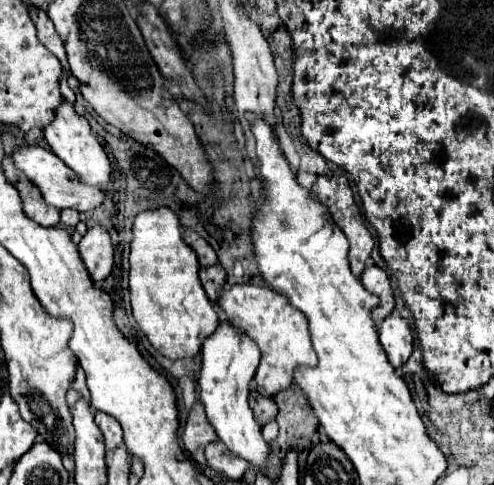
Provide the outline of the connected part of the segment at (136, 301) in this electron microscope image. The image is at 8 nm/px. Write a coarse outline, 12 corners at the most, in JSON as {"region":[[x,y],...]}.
{"region":[[173,210],[141,212],[131,310],[165,358],[219,326]]}

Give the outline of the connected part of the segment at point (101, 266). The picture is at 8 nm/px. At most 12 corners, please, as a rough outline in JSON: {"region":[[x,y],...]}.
{"region":[[91,226],[79,254],[95,282],[113,268],[113,244],[103,226]]}

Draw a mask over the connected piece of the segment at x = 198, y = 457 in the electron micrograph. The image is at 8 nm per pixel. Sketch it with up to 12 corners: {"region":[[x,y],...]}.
{"region":[[203,404],[189,412],[183,448],[193,462],[205,466],[205,446],[217,434],[205,416]]}

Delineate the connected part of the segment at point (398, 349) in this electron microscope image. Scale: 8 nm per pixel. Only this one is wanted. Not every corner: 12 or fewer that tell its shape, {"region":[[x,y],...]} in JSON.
{"region":[[391,314],[377,328],[389,362],[401,368],[413,352],[407,320]]}

